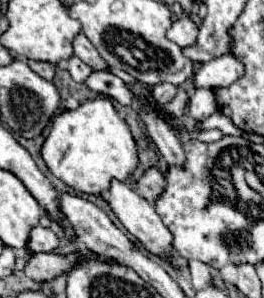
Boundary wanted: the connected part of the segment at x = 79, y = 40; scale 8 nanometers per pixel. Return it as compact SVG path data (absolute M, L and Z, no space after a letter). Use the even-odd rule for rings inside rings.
M84 35L76 37L76 41L74 41L74 55L80 57L86 65L90 65L92 71L110 71L110 65L100 57L96 47Z

